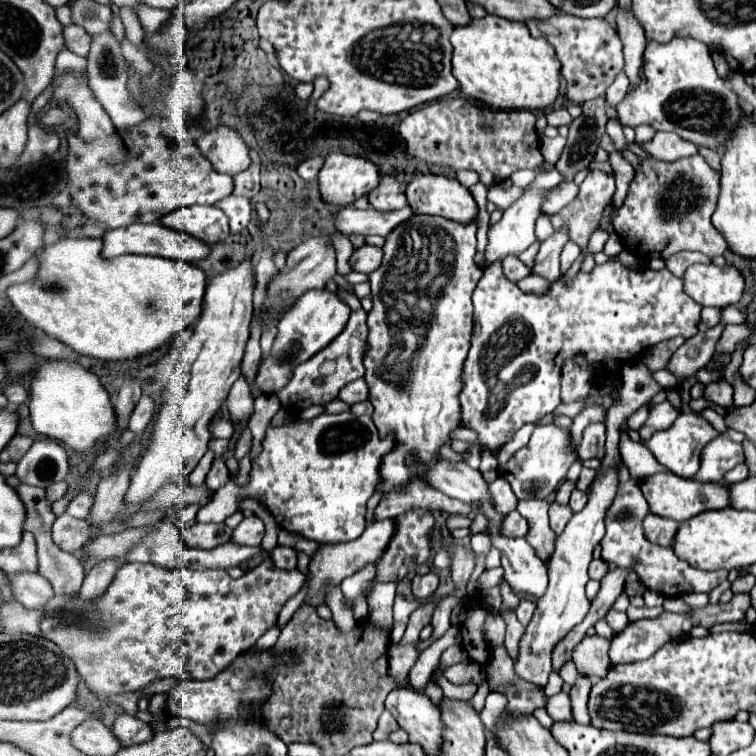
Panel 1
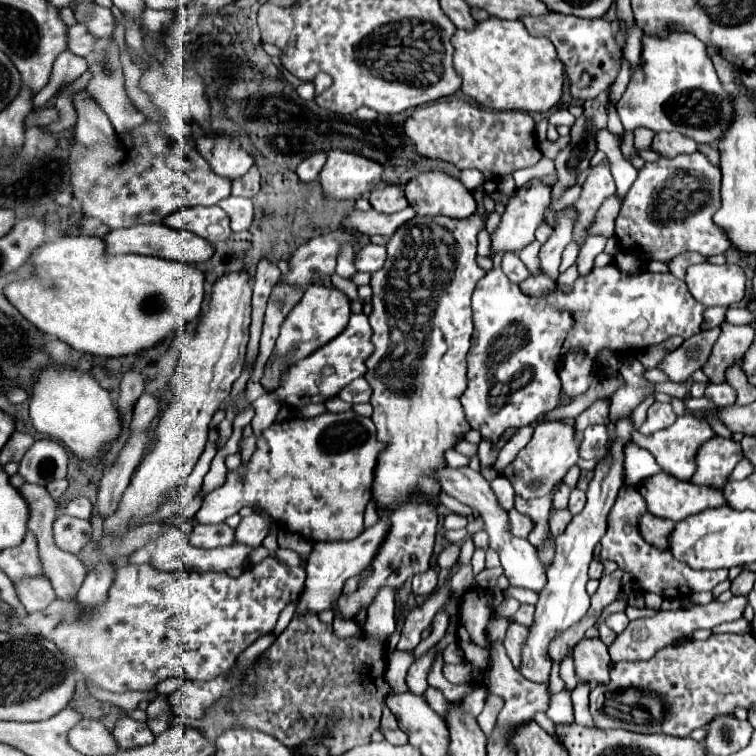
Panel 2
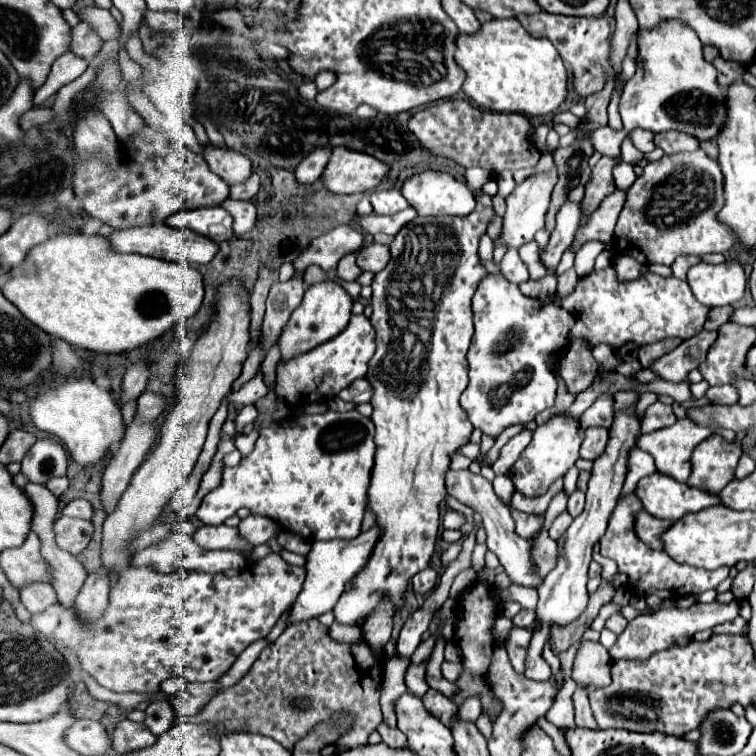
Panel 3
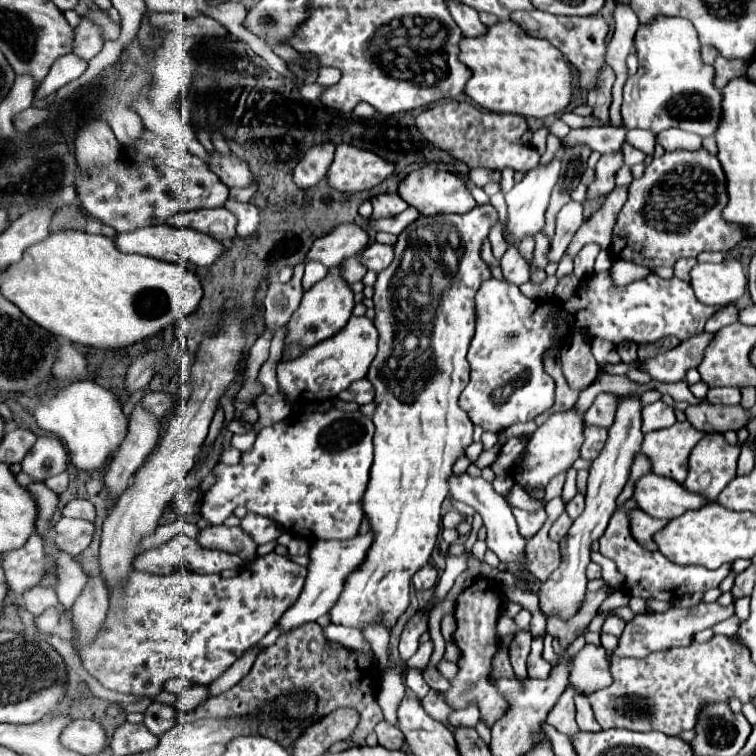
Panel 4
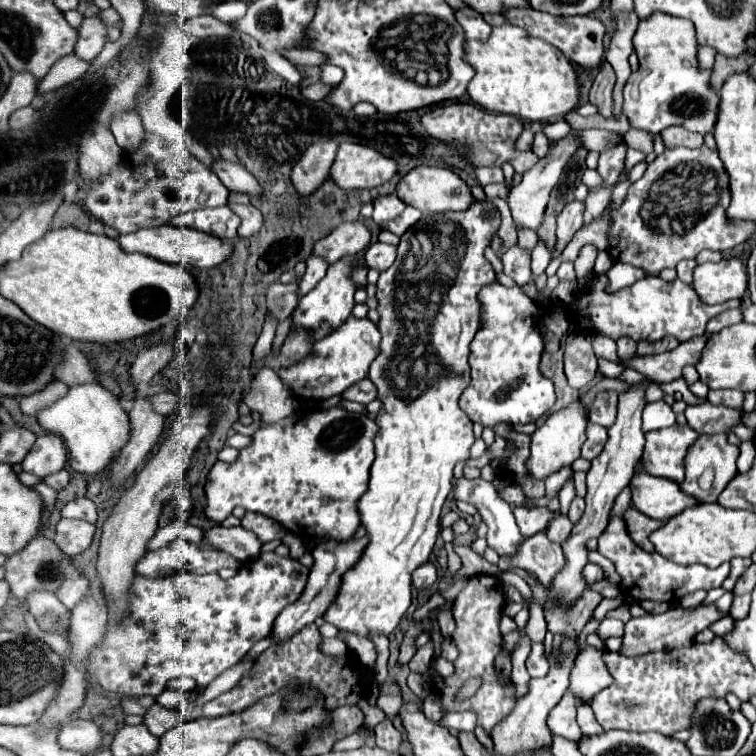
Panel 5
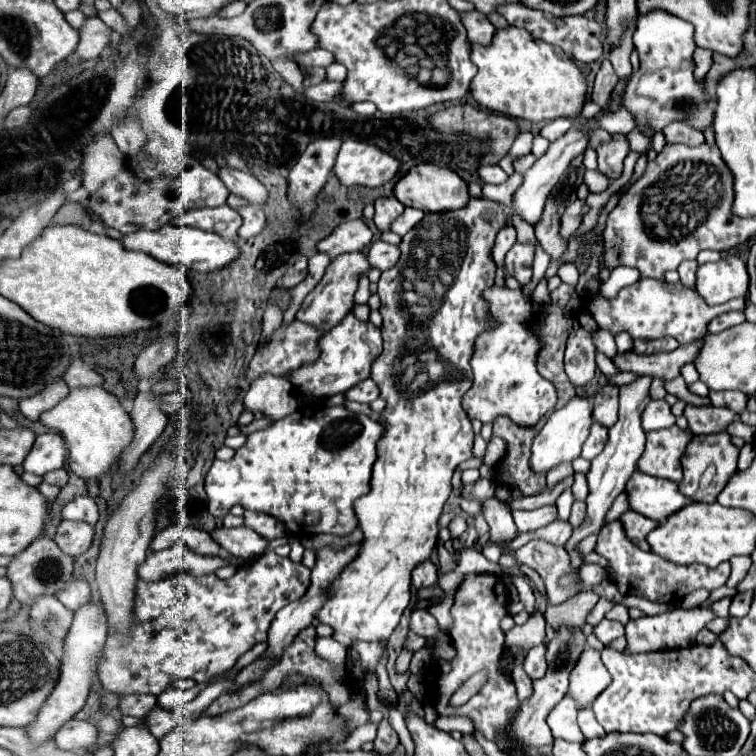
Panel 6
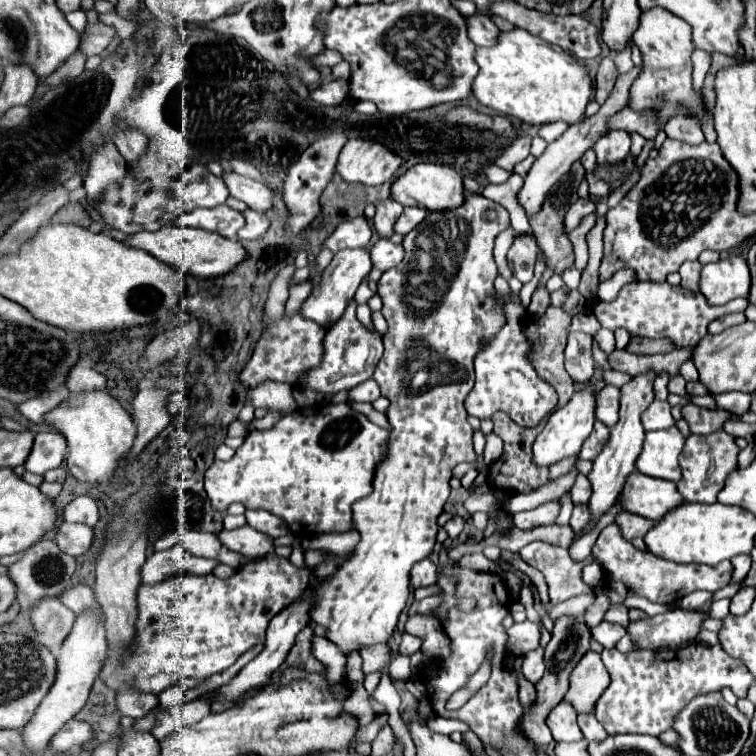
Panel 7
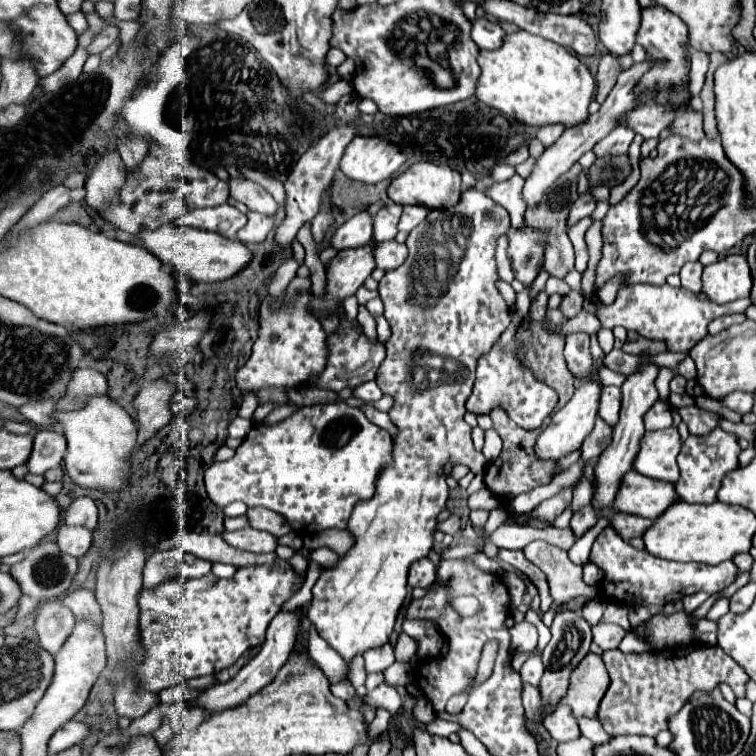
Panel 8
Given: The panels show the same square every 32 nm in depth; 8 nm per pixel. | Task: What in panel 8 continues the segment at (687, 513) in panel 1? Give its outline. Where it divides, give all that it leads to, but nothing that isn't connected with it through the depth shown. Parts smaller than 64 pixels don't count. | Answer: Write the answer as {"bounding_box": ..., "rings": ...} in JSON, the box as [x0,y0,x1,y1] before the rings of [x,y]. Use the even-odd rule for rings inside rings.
{"bounding_box":[612,470,678,520],"rings":[[[632,470],[628,476],[624,476],[624,484],[620,484],[620,492],[616,492],[612,508],[616,512],[654,520],[676,500],[678,496],[674,492],[674,484],[646,478]]]}

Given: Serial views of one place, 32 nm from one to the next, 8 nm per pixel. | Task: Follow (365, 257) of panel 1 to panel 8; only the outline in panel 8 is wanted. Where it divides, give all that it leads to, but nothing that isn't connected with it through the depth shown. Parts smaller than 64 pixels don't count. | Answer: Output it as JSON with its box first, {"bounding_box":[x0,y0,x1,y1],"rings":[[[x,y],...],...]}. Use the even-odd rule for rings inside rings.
{"bounding_box":[374,240,408,272],"rings":[[[396,240],[382,242],[382,244],[376,244],[374,258],[376,258],[376,266],[380,270],[388,272],[388,270],[404,264],[404,260],[408,258],[408,248],[404,248],[404,244],[398,244]]]}

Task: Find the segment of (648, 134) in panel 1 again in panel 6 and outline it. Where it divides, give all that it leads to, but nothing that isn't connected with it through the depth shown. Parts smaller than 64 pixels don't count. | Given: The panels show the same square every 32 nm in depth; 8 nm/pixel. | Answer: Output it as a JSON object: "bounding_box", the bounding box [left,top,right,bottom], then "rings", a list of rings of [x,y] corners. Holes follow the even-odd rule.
{"bounding_box":[628,130,650,152],"rings":[[[632,130],[628,134],[628,140],[630,140],[630,150],[632,152],[644,152],[650,148],[650,138],[646,138],[642,132],[638,130]]]}

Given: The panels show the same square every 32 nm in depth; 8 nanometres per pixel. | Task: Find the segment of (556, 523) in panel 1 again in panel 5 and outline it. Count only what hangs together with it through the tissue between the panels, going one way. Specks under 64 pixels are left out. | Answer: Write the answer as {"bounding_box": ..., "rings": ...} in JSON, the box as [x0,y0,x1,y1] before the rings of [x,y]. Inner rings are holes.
{"bounding_box":[542,516,572,544],"rings":[[[558,516],[558,518],[554,518],[554,520],[548,524],[548,528],[544,528],[542,532],[546,534],[546,538],[548,538],[550,542],[562,544],[564,540],[568,540],[570,530],[572,530],[572,522],[570,522],[566,516]]]}

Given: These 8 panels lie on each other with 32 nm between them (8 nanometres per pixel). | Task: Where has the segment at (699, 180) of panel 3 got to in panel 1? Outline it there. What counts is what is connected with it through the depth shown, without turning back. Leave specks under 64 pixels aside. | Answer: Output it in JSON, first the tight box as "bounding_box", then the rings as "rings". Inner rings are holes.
{"bounding_box":[614,156,728,260],"rings":[[[690,156],[690,158],[680,158],[676,162],[662,162],[662,160],[642,160],[642,166],[636,170],[636,178],[630,184],[628,196],[618,210],[614,218],[614,230],[620,236],[624,248],[642,260],[646,258],[668,258],[676,252],[684,250],[696,250],[702,252],[710,258],[720,256],[728,250],[728,242],[720,232],[710,222],[712,212],[716,210],[718,204],[718,192],[720,192],[720,172],[710,168],[710,164],[700,156]]]}

